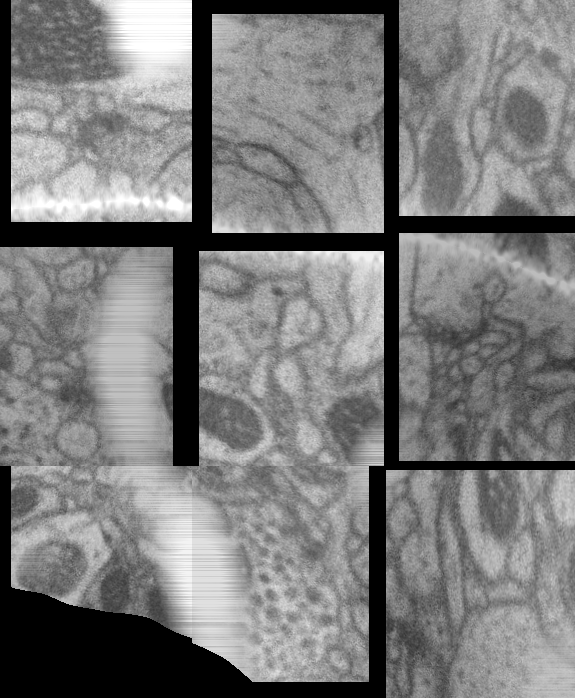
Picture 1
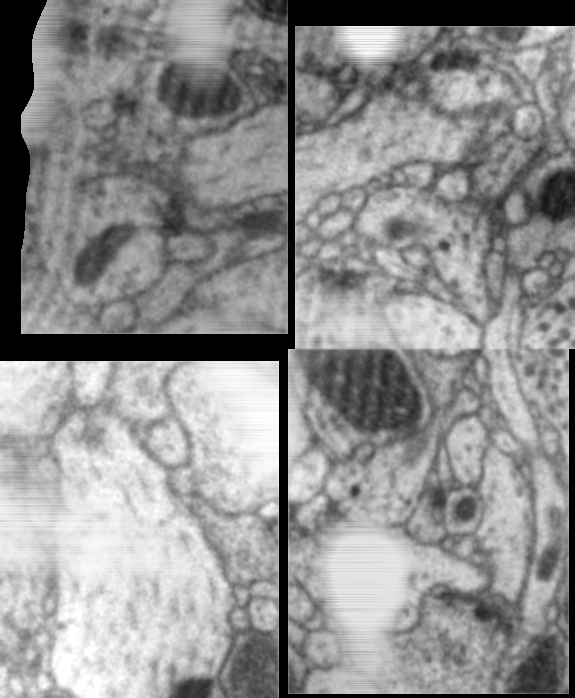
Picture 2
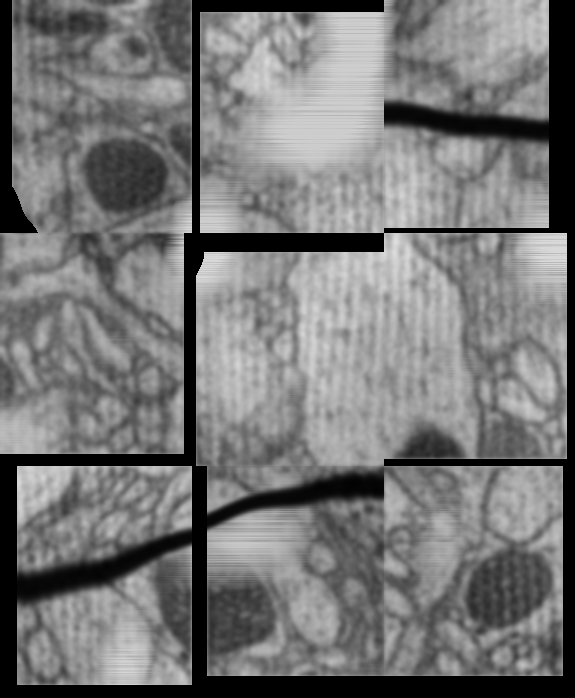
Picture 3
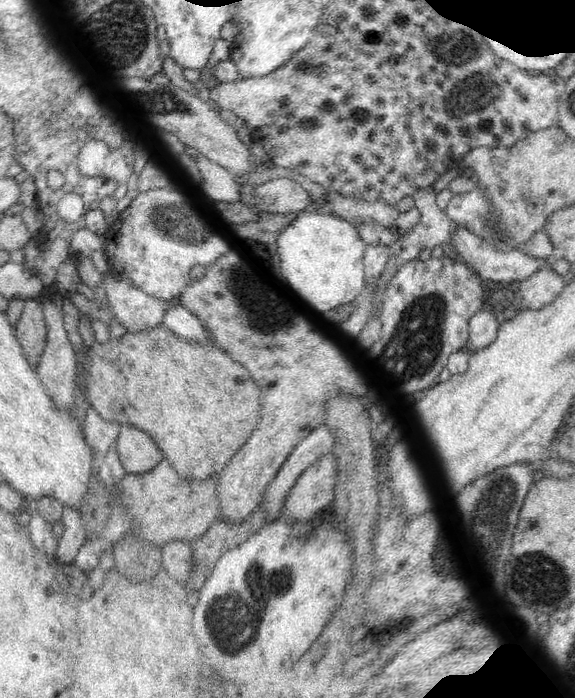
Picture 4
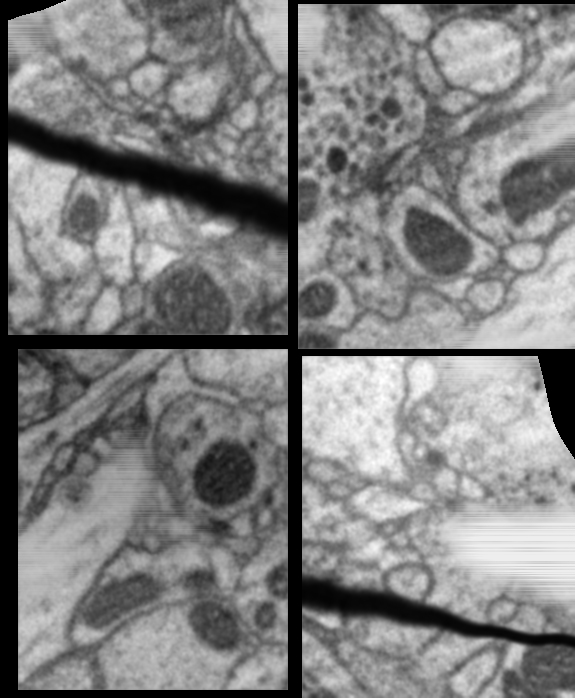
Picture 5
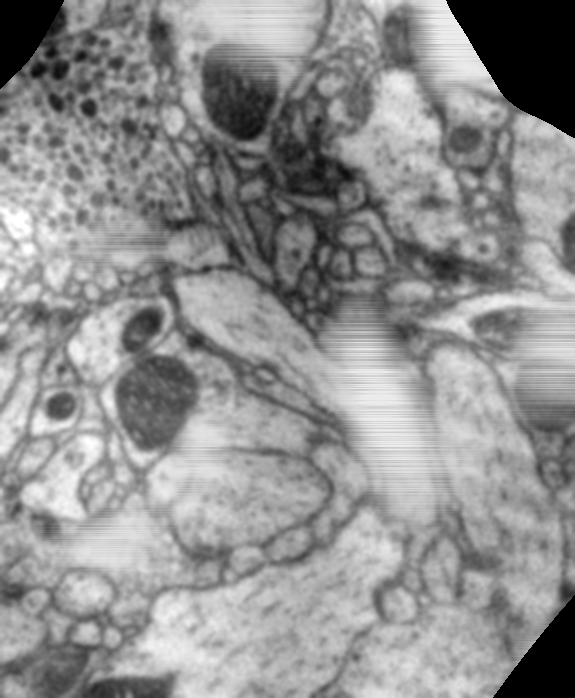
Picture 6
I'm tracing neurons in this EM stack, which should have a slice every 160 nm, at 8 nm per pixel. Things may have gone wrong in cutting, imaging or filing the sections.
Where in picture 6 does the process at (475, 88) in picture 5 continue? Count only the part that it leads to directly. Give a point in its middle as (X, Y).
(236, 314)

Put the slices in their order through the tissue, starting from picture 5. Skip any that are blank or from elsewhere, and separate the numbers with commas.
5, 4, 2, 3, 6, 1

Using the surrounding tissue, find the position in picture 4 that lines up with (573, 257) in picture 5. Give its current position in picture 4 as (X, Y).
(492, 374)

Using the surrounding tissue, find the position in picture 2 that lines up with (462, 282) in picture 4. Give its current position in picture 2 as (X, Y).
(499, 216)

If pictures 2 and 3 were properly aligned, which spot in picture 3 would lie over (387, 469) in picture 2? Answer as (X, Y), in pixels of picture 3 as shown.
(238, 667)

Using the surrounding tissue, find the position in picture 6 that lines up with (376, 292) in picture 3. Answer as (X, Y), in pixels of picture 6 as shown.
(252, 629)

